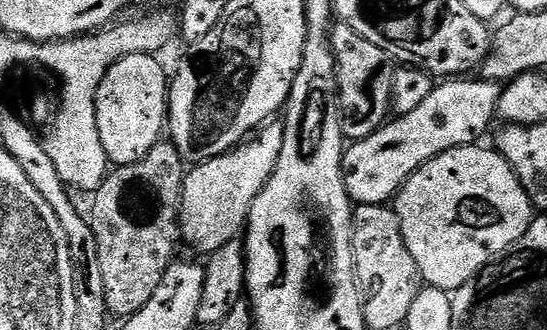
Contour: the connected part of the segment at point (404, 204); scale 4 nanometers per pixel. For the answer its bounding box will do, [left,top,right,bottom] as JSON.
[393,146,531,293]

